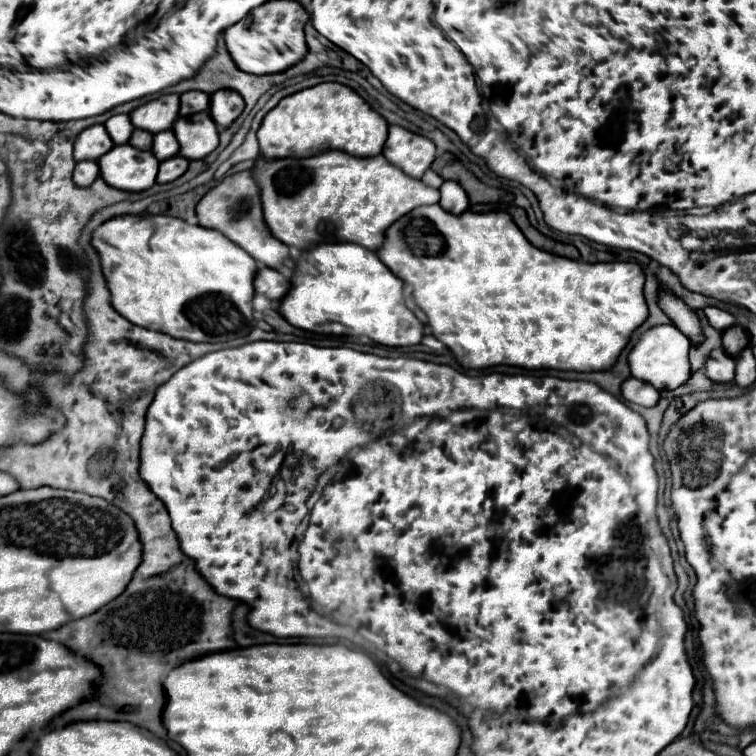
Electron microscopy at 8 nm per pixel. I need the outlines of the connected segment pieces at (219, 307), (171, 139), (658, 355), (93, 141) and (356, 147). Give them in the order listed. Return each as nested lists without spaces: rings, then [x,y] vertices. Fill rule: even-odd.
[[[163,214],[119,216],[101,224],[93,232],[93,246],[101,258],[113,308],[129,322],[191,342],[229,342],[247,336],[255,328],[251,300],[255,294],[253,280],[259,264],[221,232],[191,226],[181,218]],[[155,230],[163,230],[163,236],[155,238]]]
[[[171,130],[155,134],[155,136],[153,136],[153,150],[151,150],[151,152],[155,154],[155,158],[157,158],[159,162],[173,158],[173,156],[179,152],[179,142],[175,140],[175,134],[173,134]]]
[[[663,324],[647,330],[637,346],[629,354],[631,374],[643,382],[649,382],[657,390],[675,390],[691,378],[691,364],[689,364],[689,344],[687,338],[673,326]]]
[[[105,126],[85,128],[75,140],[75,160],[93,160],[97,162],[105,152],[109,152],[115,144],[111,142]]]
[[[323,82],[283,98],[265,116],[257,132],[259,154],[267,160],[307,158],[327,150],[341,150],[359,158],[377,156],[387,140],[387,128],[387,120],[357,92],[337,82]]]

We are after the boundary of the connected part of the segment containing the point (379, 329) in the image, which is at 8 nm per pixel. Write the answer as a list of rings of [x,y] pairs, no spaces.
[[[317,244],[301,254],[297,268],[293,270],[291,292],[287,300],[279,304],[281,316],[295,328],[309,330],[325,336],[369,336],[377,344],[385,346],[413,346],[425,336],[423,324],[405,306],[403,282],[389,272],[389,268],[379,260],[379,256],[359,244]]]

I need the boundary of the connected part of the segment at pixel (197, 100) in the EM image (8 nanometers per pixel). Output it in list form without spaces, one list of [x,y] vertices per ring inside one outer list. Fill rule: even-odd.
[[[187,92],[181,94],[181,110],[179,116],[189,116],[195,112],[209,110],[209,96],[205,92]]]

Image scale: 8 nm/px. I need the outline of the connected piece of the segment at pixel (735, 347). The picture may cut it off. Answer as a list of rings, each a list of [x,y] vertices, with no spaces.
[[[731,326],[723,330],[723,350],[727,356],[737,358],[741,350],[749,346],[749,332],[743,330],[741,326]]]

